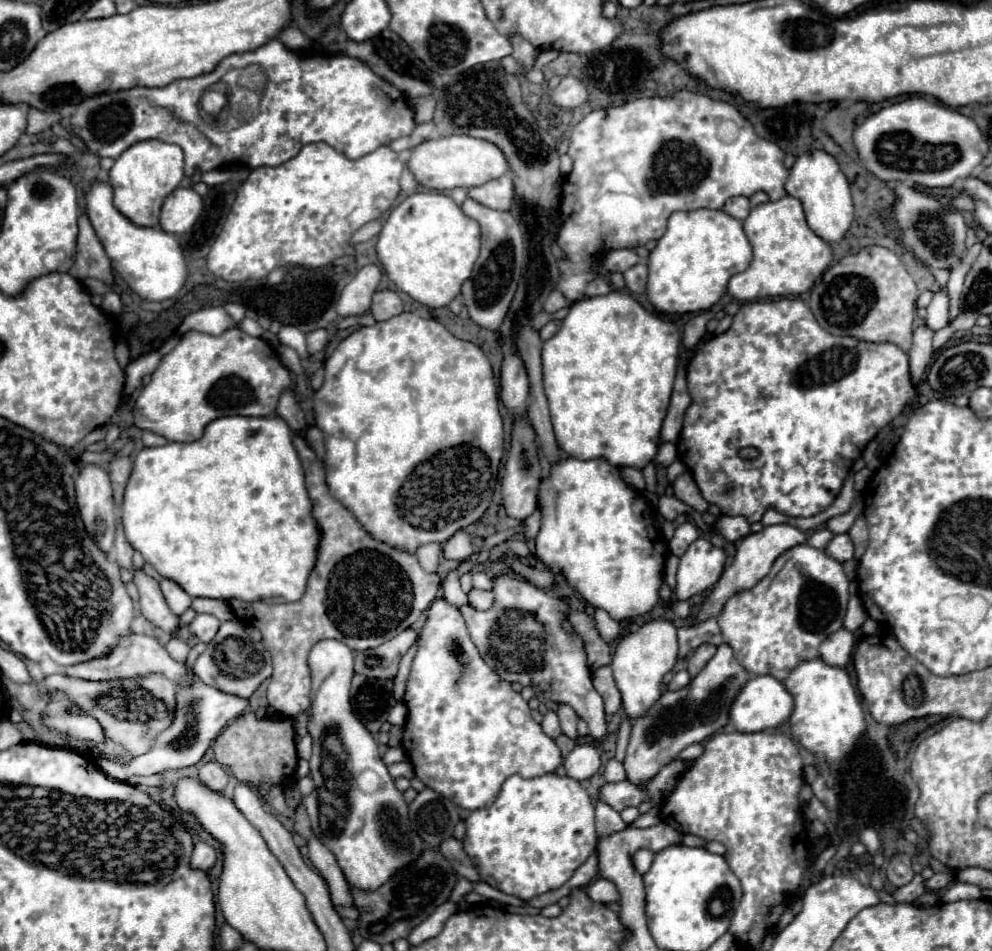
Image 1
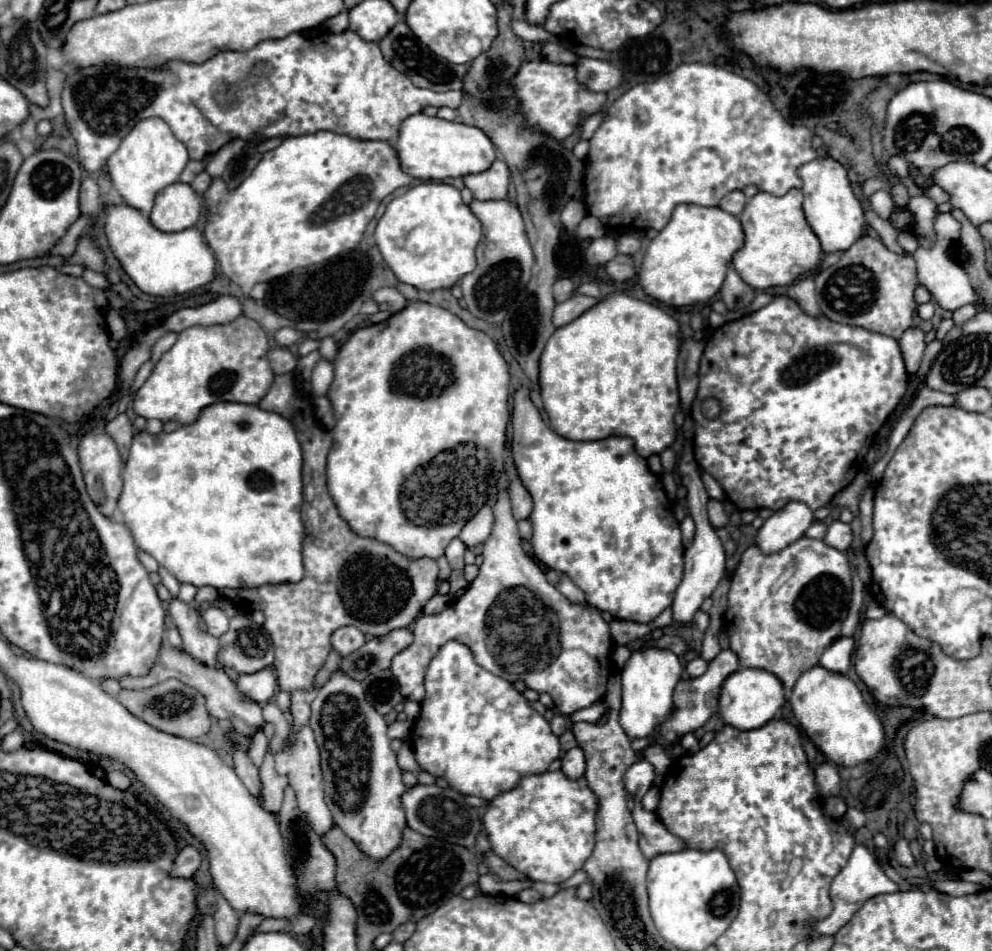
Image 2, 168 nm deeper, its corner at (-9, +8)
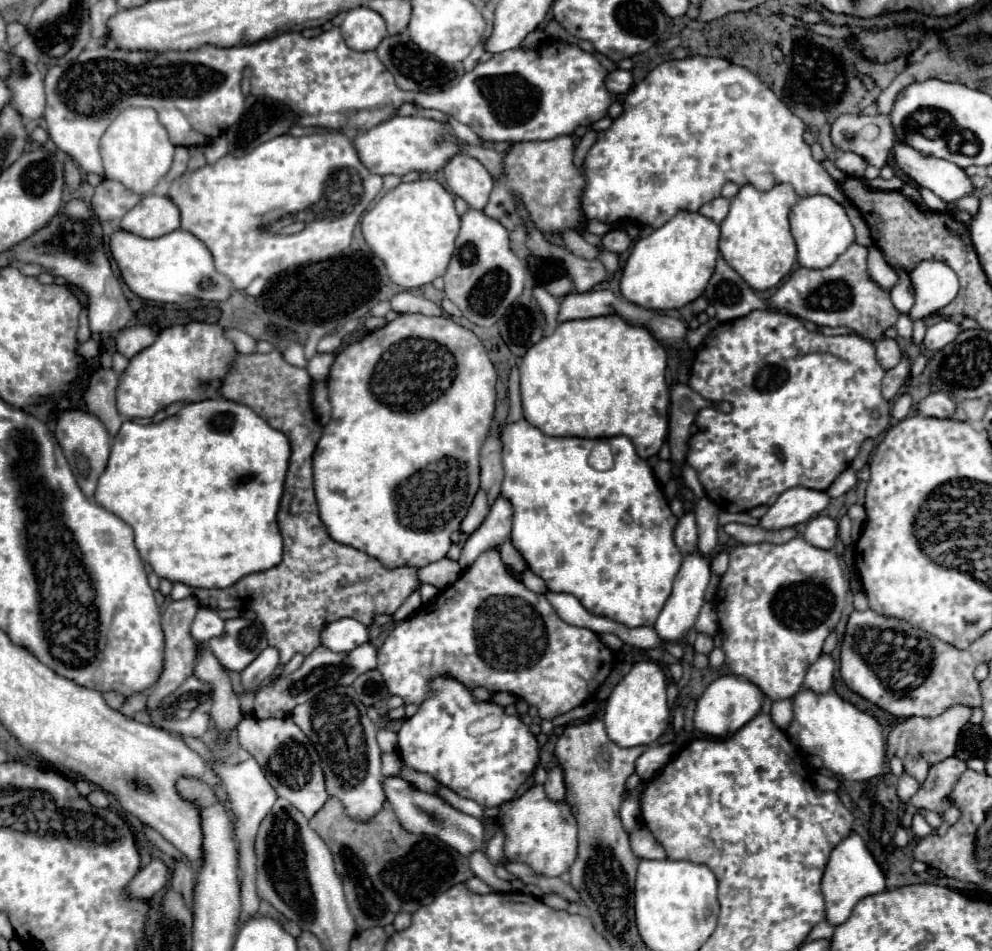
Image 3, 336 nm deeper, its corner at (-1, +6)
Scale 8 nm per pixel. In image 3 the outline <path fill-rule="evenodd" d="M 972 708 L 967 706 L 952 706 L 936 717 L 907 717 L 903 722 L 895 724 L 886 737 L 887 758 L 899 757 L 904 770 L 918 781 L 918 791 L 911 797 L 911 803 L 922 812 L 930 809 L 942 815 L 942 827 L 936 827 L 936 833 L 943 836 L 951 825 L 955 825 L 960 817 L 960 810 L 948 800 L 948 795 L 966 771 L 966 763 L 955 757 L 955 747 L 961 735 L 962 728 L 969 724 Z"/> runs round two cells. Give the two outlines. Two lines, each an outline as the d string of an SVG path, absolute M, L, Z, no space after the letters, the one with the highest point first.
M952 706L936 717L907 717L903 722L895 724L892 731L886 737L887 758L899 757L904 770L914 777L919 784L926 780L927 773L933 763L944 761L948 757L955 756L957 740L962 728L969 724L972 708L967 706Z
M955 756L933 763L926 780L919 784L918 791L911 797L912 805L920 811L930 809L942 815L942 827L935 829L939 836L943 836L951 825L957 824L960 817L960 810L948 800L948 795L966 768L965 761Z

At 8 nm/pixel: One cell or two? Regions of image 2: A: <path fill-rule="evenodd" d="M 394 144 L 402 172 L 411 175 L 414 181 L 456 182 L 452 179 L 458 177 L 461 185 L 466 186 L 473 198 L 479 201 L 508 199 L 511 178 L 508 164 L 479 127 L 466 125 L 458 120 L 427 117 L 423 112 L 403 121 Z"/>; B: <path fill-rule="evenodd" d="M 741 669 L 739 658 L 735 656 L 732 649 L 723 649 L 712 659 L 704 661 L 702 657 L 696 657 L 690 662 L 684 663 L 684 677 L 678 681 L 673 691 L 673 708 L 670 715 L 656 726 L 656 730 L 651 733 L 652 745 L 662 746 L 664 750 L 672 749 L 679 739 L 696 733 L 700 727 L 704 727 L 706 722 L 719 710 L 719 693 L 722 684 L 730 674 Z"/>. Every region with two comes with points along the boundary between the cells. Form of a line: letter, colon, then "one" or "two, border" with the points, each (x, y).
A: two, border (499, 156), (487, 169), (467, 174), (461, 180)
B: two, border (709, 662), (706, 669), (699, 676), (685, 676)

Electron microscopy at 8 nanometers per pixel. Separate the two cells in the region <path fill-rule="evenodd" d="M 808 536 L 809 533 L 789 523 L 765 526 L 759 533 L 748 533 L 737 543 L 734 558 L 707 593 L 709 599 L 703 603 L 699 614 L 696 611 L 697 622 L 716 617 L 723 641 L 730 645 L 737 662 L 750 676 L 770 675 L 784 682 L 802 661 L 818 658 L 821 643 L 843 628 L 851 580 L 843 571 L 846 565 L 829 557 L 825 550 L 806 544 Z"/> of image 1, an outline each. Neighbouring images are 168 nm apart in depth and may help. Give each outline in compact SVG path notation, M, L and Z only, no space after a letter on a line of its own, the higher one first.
M789 523L765 526L759 533L748 533L744 539L741 539L740 542L737 543L734 558L725 566L718 583L707 593L706 597L709 596L709 599L703 603L699 614L696 611L696 621L703 622L706 619L710 619L710 617L719 616L725 602L727 602L731 596L754 587L757 582L761 581L761 579L769 573L771 566L779 555L782 555L785 551L792 549L792 547L796 545L806 543L808 536L809 533L803 532L795 525Z
M802 543L801 545L796 545L792 547L792 549L785 551L782 555L779 555L771 566L769 573L767 573L761 581L757 582L754 587L734 594L725 602L723 610L719 613L719 616L716 617L721 636L723 641L733 649L734 657L736 657L737 662L745 668L747 674L750 676L770 675L770 677L775 677L777 681L784 682L785 678L791 674L802 661L810 661L810 659L818 658L818 650L821 643L823 643L827 637L832 636L833 633L843 628L843 619L850 599L849 585L851 580L850 577L847 578L843 568L846 568L846 565L840 563L840 561L836 561L833 557L829 557L829 555L825 553L825 550L815 549L815 547L811 547L809 544Z

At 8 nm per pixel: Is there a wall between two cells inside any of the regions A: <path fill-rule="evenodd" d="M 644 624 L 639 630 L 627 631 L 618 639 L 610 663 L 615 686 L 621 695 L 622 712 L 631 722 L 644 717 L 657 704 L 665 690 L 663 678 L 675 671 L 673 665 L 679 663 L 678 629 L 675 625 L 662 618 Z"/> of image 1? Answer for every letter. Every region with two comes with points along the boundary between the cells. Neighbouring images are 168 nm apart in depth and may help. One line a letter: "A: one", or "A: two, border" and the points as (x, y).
A: one

